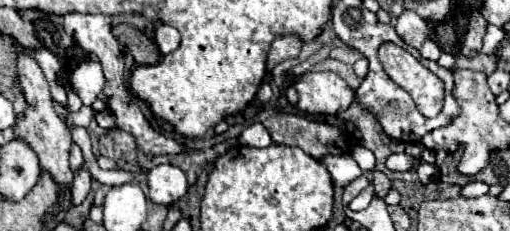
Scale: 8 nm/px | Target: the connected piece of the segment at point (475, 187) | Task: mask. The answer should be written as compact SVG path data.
M471 182L471 184L463 186L459 194L465 194L465 198L477 198L477 196L487 194L487 190L489 190L487 184L483 184L483 182Z

